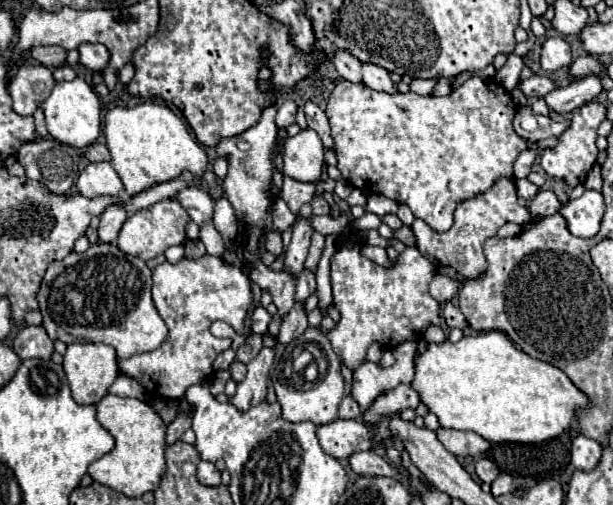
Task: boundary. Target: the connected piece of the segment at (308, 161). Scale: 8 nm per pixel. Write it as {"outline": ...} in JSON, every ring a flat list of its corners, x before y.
{"outline":[[307,128,307,130,301,130,297,136,287,138,285,148,283,148,283,162,285,162,283,166,285,176,301,180,301,182,317,182,321,174,321,164,323,164,323,144,317,132]]}

